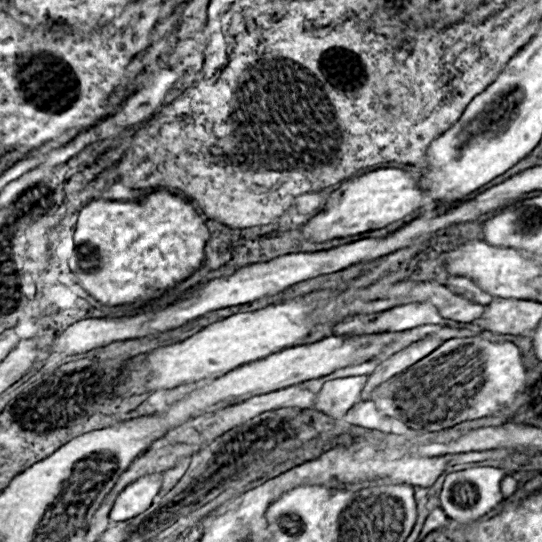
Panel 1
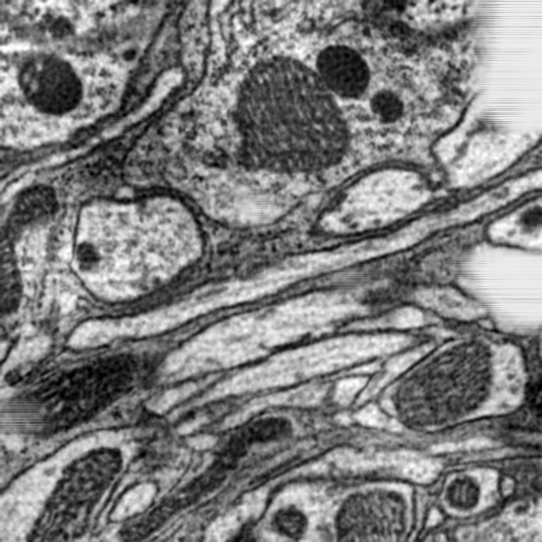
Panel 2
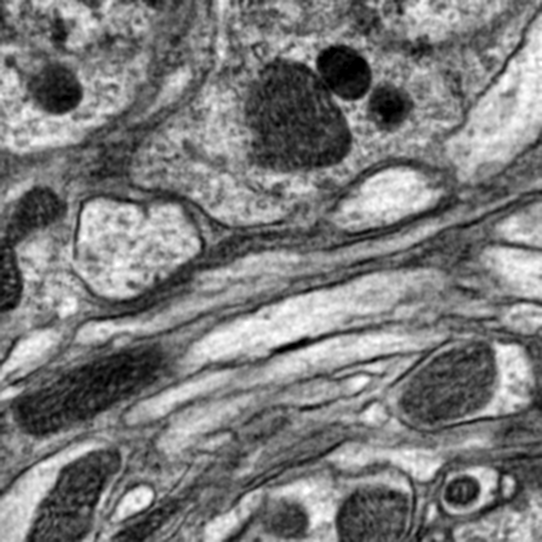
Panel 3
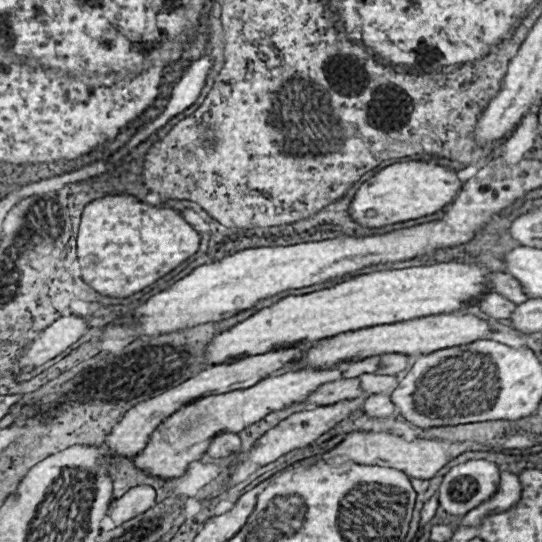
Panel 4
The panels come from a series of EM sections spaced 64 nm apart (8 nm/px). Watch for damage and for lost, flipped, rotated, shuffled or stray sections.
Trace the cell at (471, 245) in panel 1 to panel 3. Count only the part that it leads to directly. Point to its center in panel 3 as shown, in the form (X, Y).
(524, 274)

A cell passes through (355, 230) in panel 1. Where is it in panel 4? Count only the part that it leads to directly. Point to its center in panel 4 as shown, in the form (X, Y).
(412, 190)

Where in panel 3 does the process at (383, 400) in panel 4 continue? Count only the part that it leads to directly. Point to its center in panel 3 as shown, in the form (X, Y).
(376, 414)

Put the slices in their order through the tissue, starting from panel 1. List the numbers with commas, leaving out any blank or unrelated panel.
1, 2, 3, 4

